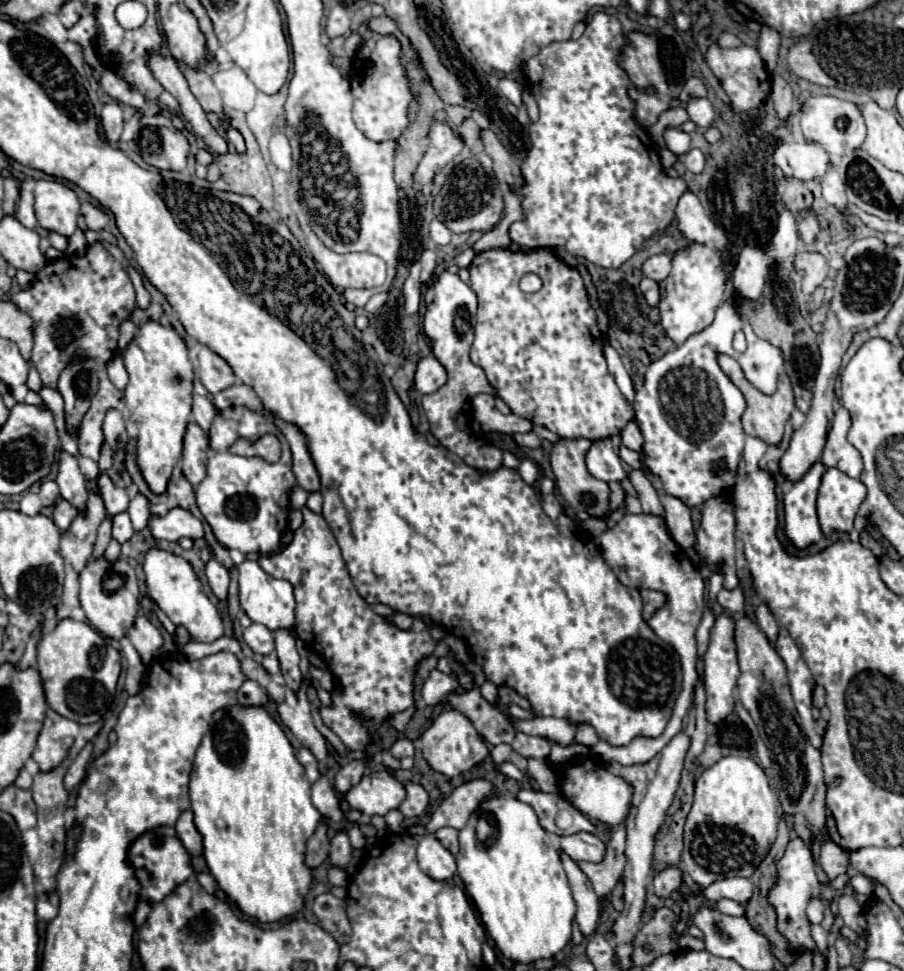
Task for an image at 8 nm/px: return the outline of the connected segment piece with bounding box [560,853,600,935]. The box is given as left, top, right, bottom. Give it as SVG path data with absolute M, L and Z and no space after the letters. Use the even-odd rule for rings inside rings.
M560 853L564 871L568 875L568 883L576 901L576 921L580 925L582 935L590 935L596 929L598 917L600 917L600 897L594 893L592 883L582 873L576 861L572 861L566 853Z

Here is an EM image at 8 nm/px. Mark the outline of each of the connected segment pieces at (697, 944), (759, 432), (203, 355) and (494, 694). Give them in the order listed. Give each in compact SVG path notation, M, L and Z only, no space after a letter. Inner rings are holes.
M680 935L678 945L680 945L680 949L704 949L704 943L692 935Z
M718 355L718 363L720 363L722 371L730 377L730 381L742 391L742 395L744 395L744 399L746 399L746 405L748 405L748 407L746 407L746 413L742 415L744 431L746 431L748 435L752 435L752 437L762 439L762 441L768 443L768 445L778 445L778 443L782 441L782 435L784 435L784 425L786 425L786 421L790 419L792 411L796 409L790 379L788 379L786 375L780 377L778 391L776 391L774 395L762 395L756 387L752 387L752 385L746 381L746 377L744 377L744 373L742 373L742 369L740 369L740 365L738 365L736 359L732 359L732 357L728 357L728 355Z
M204 347L198 355L196 377L210 393L218 393L236 381L230 365L220 355L210 351L208 347Z
M486 681L482 687L480 687L480 693L482 693L482 697L486 699L486 701L490 701L490 703L494 703L494 705L498 705L498 687L494 685L494 683L490 683L490 681Z

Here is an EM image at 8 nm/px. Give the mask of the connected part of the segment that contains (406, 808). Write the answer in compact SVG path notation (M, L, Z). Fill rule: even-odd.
M406 783L406 791L408 791L408 797L400 805L400 811L404 813L404 817L422 815L430 803L430 793L418 783Z

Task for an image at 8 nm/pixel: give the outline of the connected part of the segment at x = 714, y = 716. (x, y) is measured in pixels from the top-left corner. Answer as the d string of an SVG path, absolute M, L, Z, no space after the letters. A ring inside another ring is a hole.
M722 613L716 617L716 623L710 631L708 651L704 655L704 687L706 687L706 715L710 723L722 721L726 715L734 711L732 689L738 681L738 661L736 661L736 643L734 643L734 617L730 613Z

